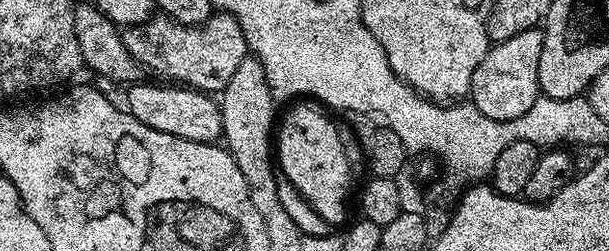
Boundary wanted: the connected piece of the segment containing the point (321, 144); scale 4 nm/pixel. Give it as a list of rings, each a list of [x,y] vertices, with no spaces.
[[[297,105],[282,121],[280,118],[279,128],[275,133],[275,161],[283,177],[298,189],[299,195],[329,225],[344,226],[351,185],[347,158],[342,144],[339,143],[334,119],[328,117],[328,112],[317,109],[312,109],[309,105]]]

